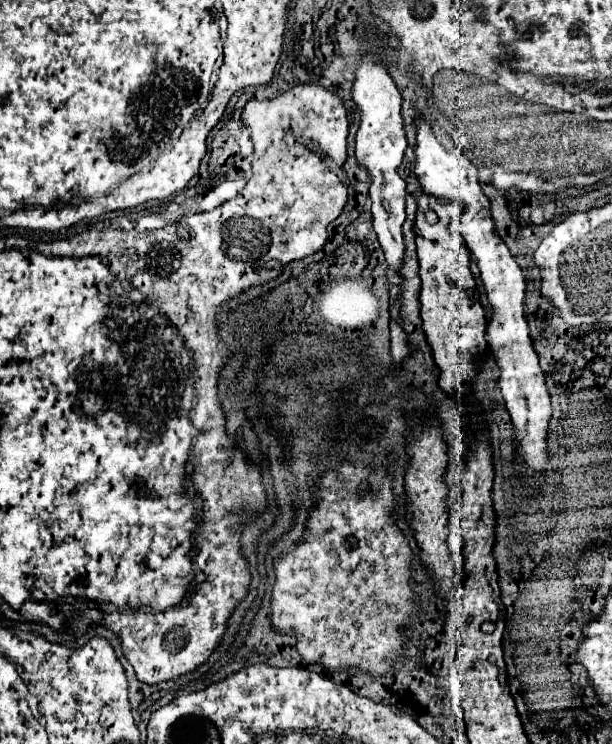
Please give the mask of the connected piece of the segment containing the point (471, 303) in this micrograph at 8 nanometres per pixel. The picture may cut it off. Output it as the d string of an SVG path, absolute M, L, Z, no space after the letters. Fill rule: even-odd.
M420 191L416 195L416 203L418 203L418 213L416 213L416 225L414 225L414 233L416 233L416 245L418 245L418 259L420 259L420 277L422 277L422 291L420 291L420 303L422 303L422 329L426 333L428 343L434 349L434 359L436 365L440 367L442 375L440 375L440 387L448 393L454 395L459 393L463 397L472 397L468 392L465 380L469 380L476 375L474 367L476 367L476 359L484 353L486 349L486 317L484 317L484 309L478 301L478 291L476 291L476 283L474 277L470 273L470 251L468 245L464 243L464 239L460 239L460 231L456 231L456 223L460 221L460 203L440 203L440 199L432 199L432 195L424 195L424 191ZM426 209L434 209L438 215L438 223L430 225L424 217Z

